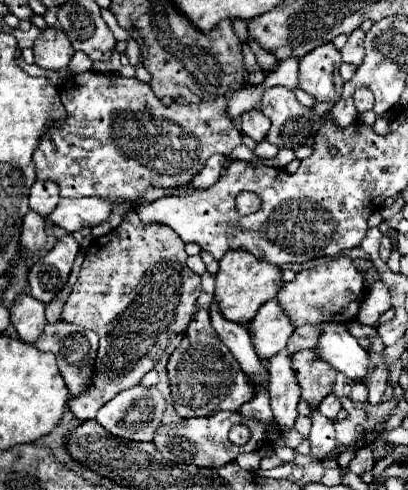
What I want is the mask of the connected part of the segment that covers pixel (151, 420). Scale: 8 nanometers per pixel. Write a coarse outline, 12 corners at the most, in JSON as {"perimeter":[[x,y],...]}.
{"perimeter":[[156,387],[124,389],[98,411],[114,437],[152,441],[168,399]]}

